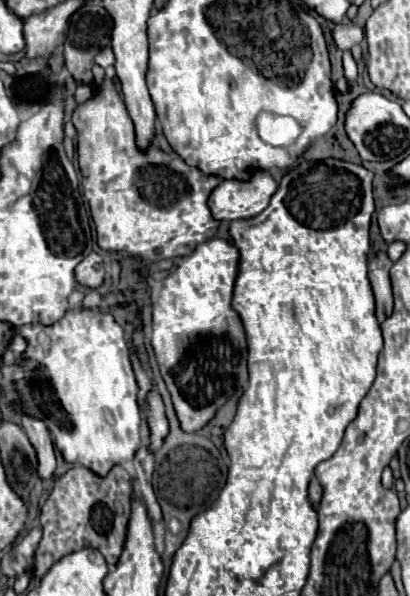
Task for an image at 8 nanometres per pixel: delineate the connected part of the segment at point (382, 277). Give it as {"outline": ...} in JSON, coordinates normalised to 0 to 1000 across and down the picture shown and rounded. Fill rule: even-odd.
{"outline":[[[922,424],[898,441],[898,468],[907,478],[907,492],[917,502],[917,535],[932,542],[956,529],[956,482],[951,482],[951,455],[956,438],[941,424]]]}

